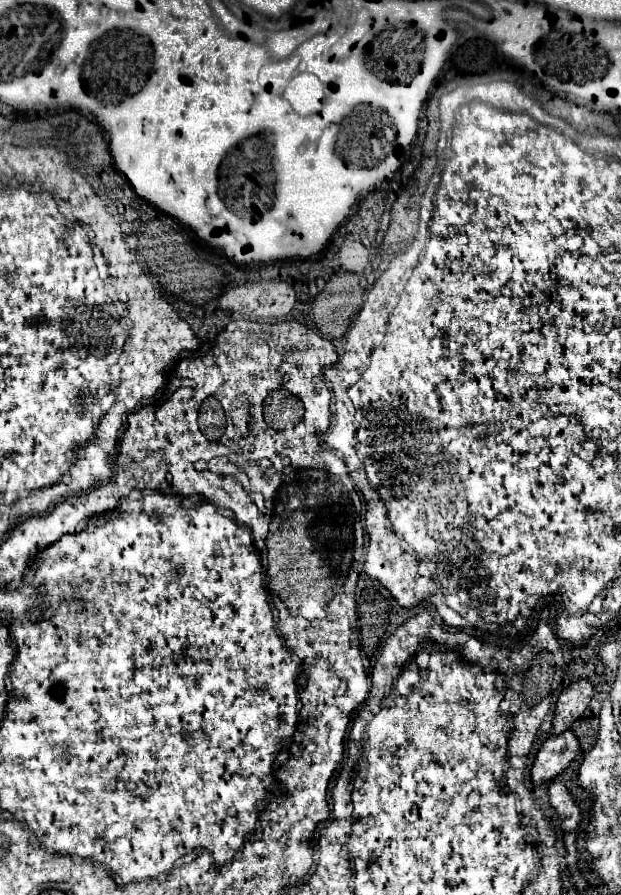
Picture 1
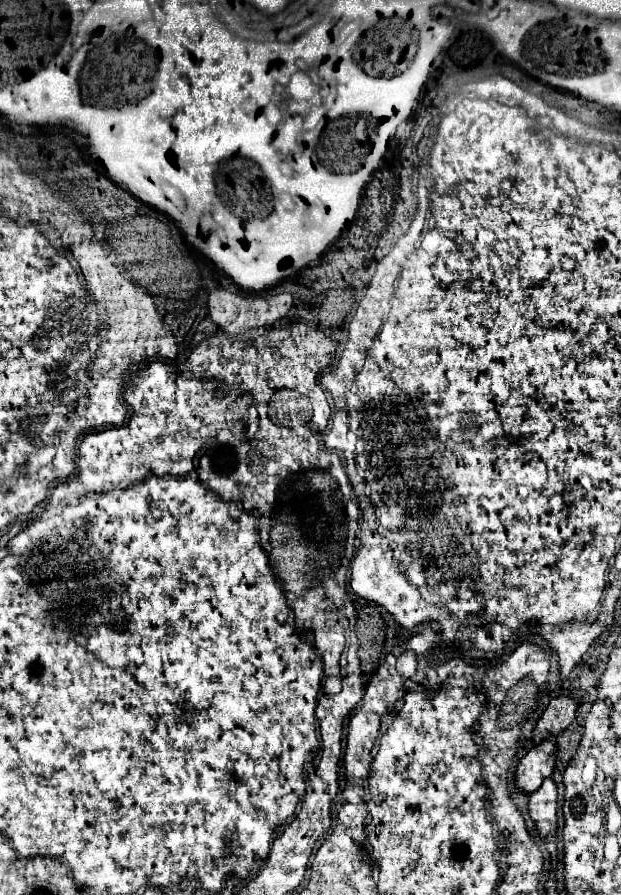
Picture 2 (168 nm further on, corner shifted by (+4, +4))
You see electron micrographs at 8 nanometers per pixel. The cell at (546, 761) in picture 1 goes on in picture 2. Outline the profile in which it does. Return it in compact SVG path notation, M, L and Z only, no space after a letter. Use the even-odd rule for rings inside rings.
M545 740L535 744L517 766L517 772L515 772L517 788L529 794L535 792L541 786L541 782L553 774L555 758L557 758L555 740Z

